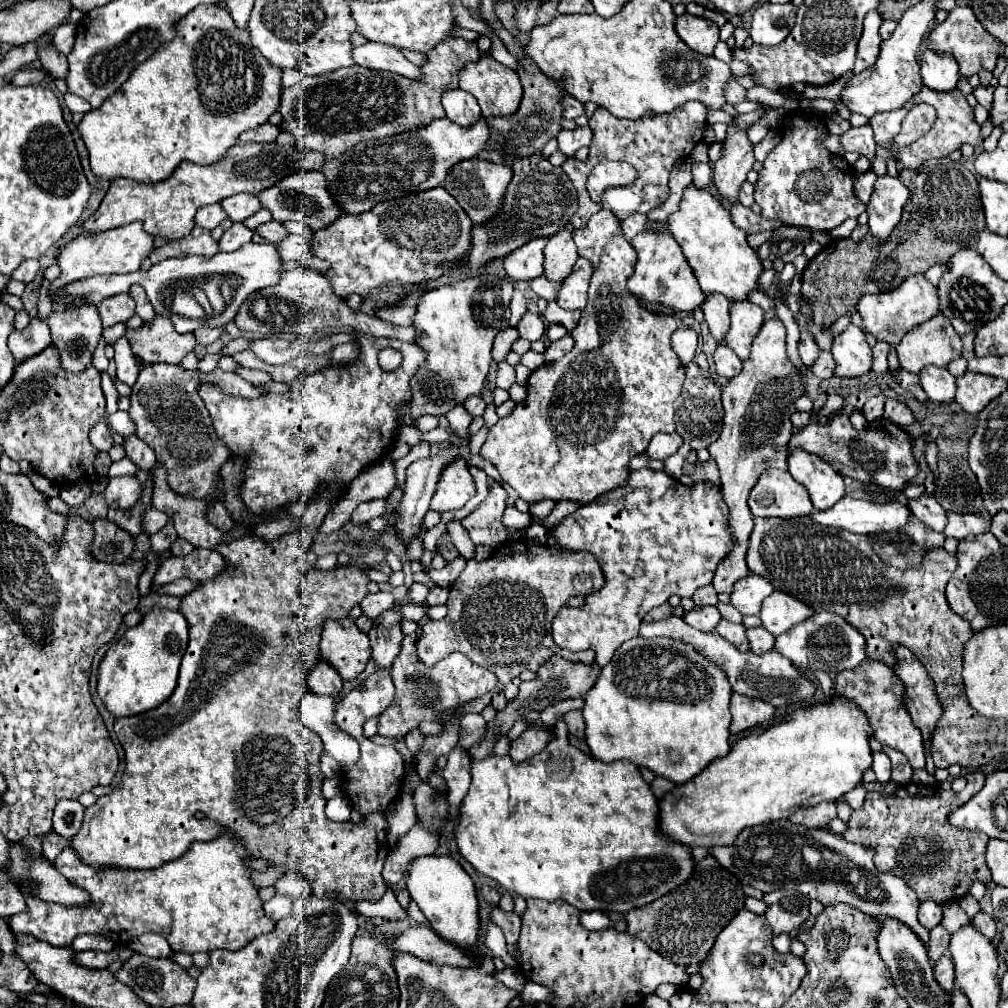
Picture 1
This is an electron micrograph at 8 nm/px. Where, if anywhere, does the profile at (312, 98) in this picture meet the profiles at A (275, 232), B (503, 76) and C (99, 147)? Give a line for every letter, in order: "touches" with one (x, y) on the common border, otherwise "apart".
A: apart
B: touches (464, 66)
C: touches (280, 99)

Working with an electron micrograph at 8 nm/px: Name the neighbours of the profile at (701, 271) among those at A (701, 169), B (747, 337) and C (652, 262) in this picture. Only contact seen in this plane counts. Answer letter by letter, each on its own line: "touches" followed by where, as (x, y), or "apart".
A: touches (698, 187)
B: touches (739, 301)
C: touches (686, 259)

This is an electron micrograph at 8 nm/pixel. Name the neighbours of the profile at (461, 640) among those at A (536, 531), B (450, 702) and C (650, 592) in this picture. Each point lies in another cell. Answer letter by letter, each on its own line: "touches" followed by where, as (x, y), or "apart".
A: touches (535, 542)
B: touches (452, 653)
C: touches (565, 648)

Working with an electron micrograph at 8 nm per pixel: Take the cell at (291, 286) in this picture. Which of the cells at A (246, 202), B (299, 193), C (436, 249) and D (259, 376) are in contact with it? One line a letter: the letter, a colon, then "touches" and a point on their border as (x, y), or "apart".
A: apart
B: apart
C: touches (332, 287)
D: apart

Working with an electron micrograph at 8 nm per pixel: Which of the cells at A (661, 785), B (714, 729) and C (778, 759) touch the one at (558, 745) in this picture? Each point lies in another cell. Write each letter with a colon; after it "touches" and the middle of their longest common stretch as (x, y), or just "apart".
A: touches (652, 792)
B: touches (614, 761)
C: touches (664, 835)

